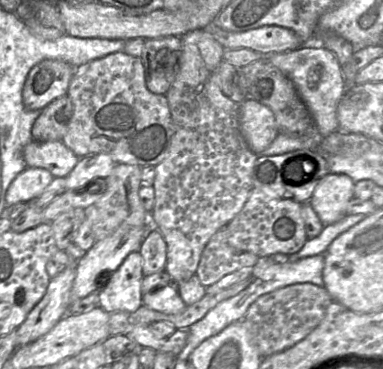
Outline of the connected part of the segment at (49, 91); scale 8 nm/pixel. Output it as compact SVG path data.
M43 60L29 71L22 98L27 110L42 110L53 100L67 95L75 68L61 60Z

